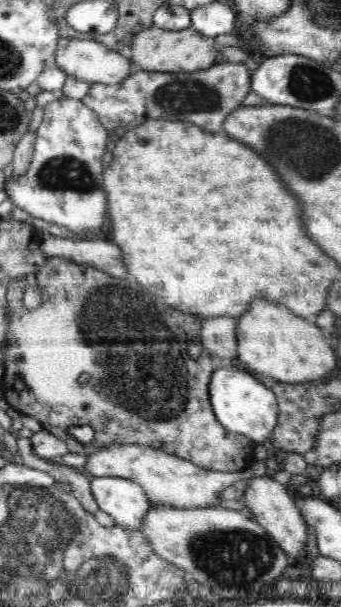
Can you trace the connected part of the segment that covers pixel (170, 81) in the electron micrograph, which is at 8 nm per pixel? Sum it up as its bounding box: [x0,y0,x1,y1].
[81,59,252,132]

